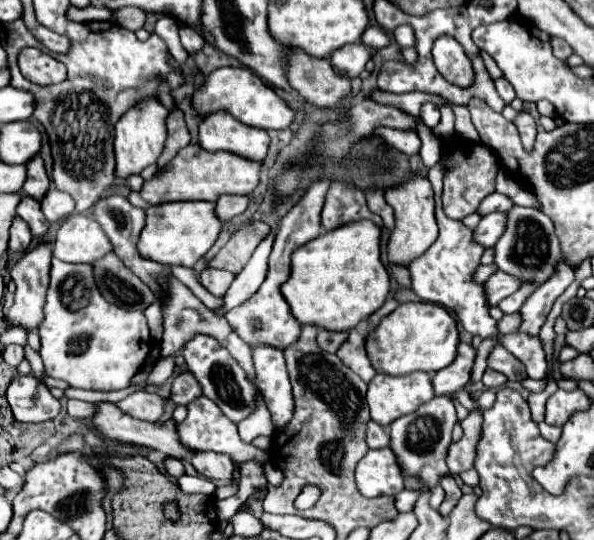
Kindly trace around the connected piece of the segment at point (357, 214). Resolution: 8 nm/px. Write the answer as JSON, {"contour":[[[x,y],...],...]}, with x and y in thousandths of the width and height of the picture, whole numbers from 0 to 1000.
{"contour":[[[561,337],[547,363],[547,381],[540,393],[544,426],[564,426],[577,415],[588,415],[594,407],[611,407],[611,404],[621,404],[631,415],[645,419],[641,404],[618,385],[614,359],[604,348],[577,337]]]}

